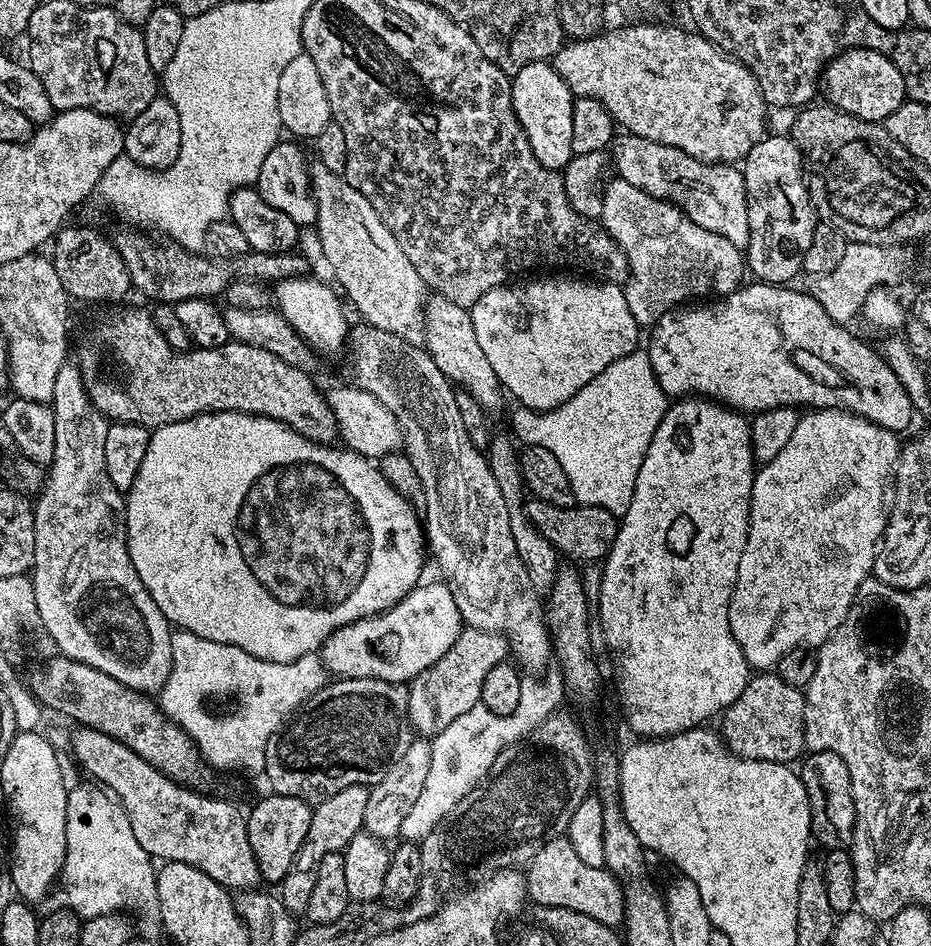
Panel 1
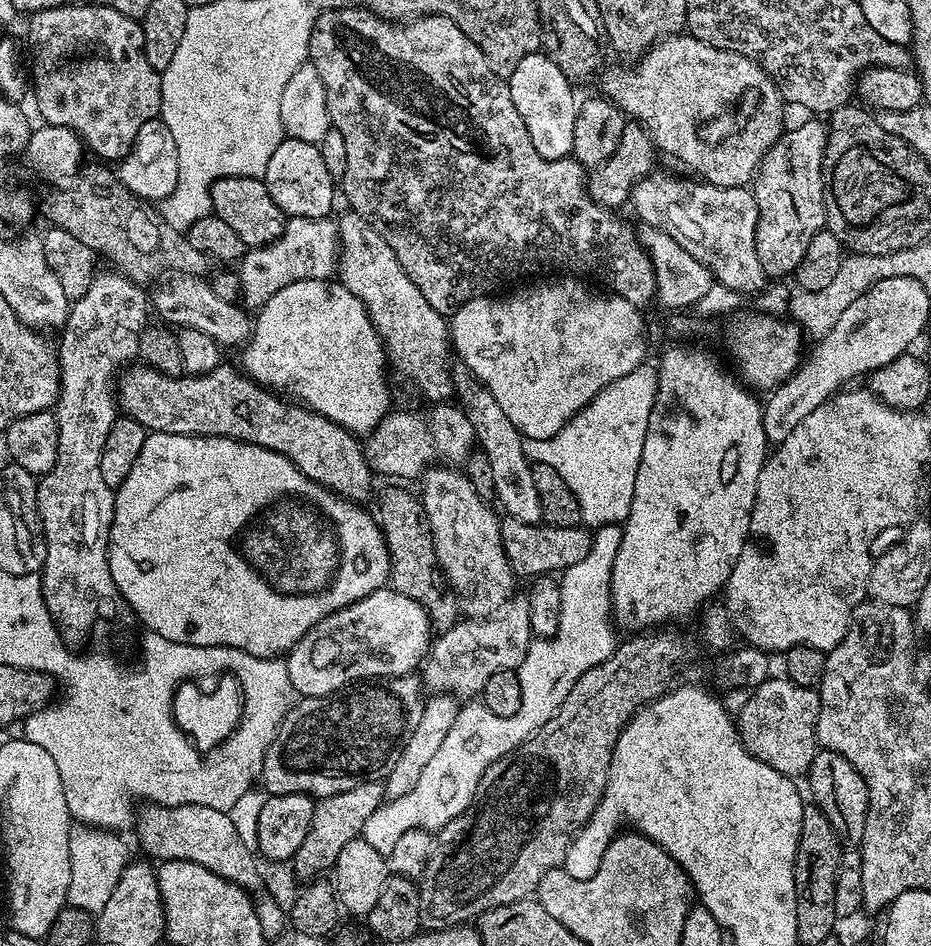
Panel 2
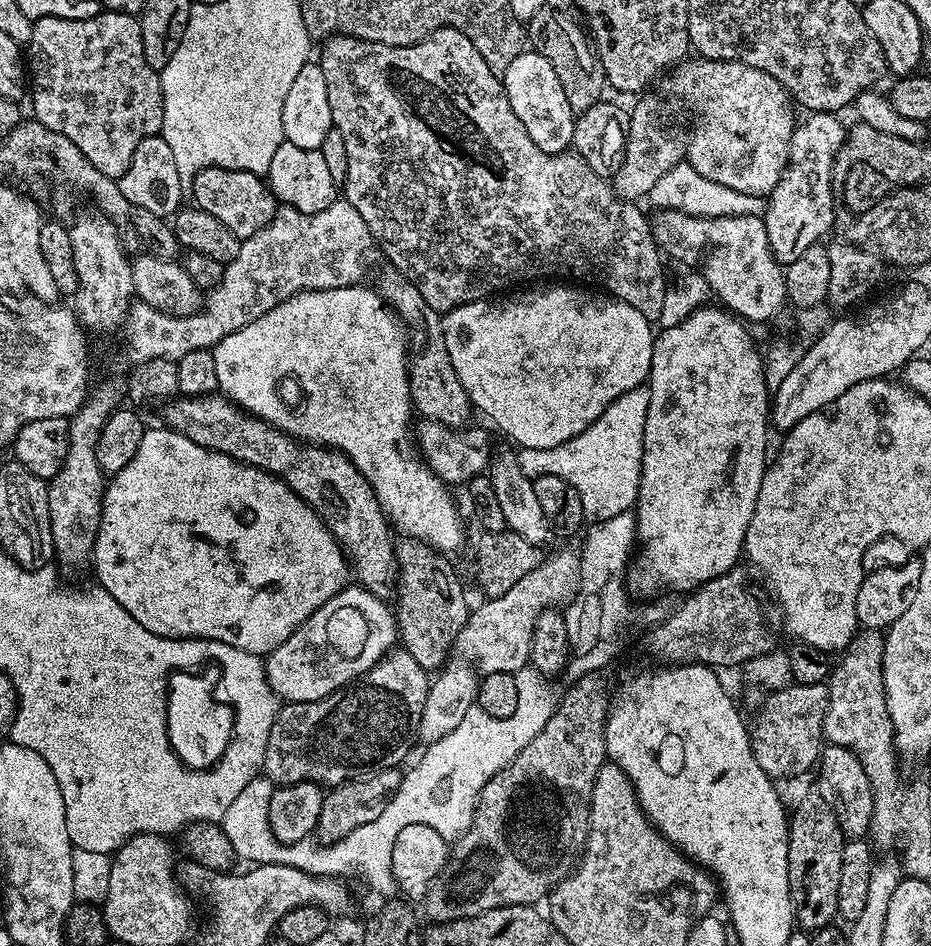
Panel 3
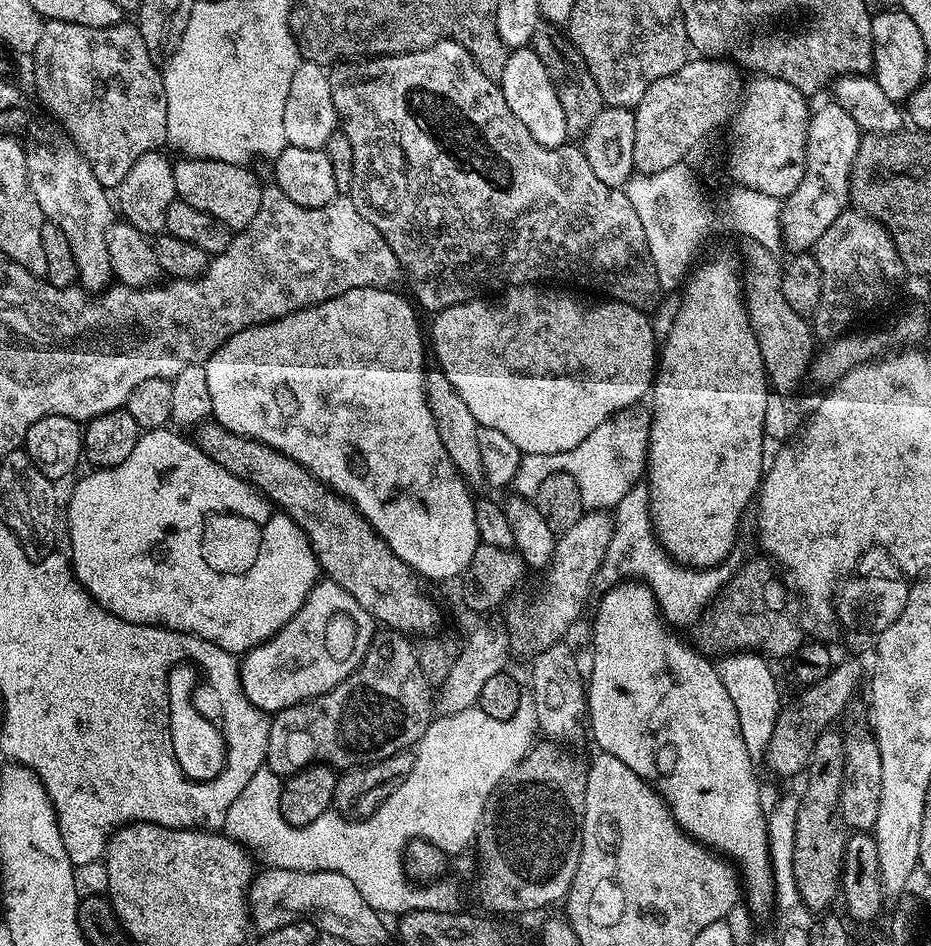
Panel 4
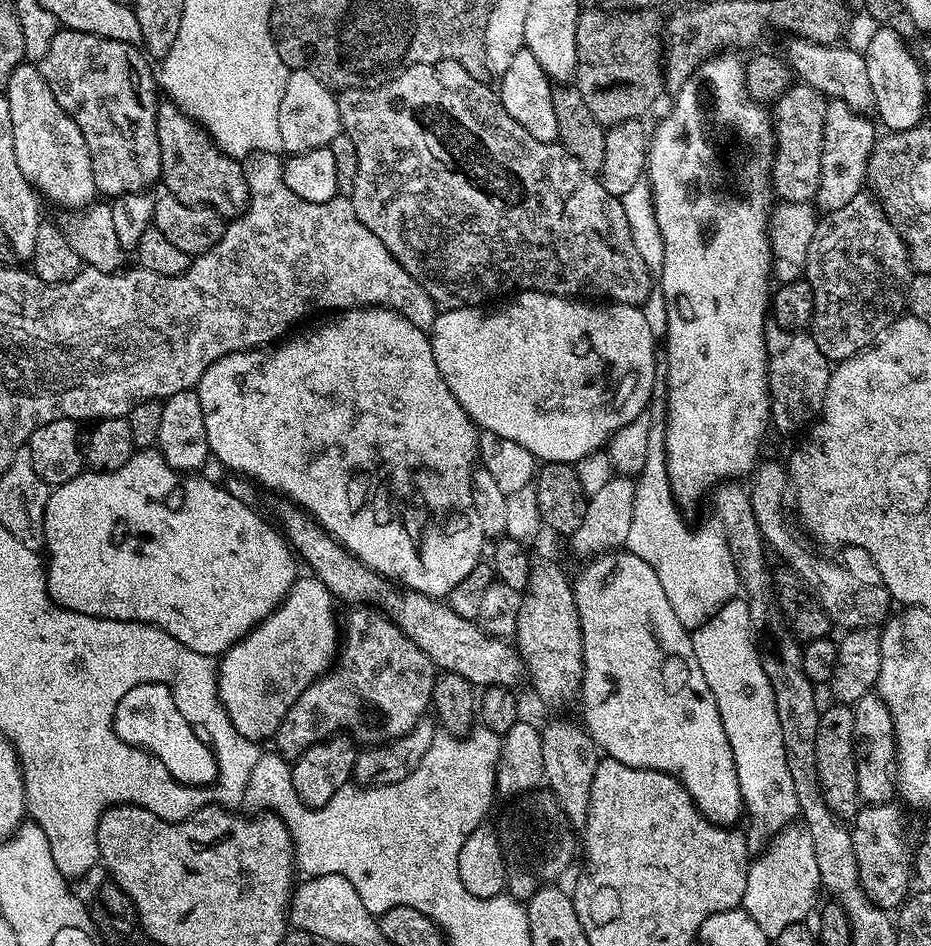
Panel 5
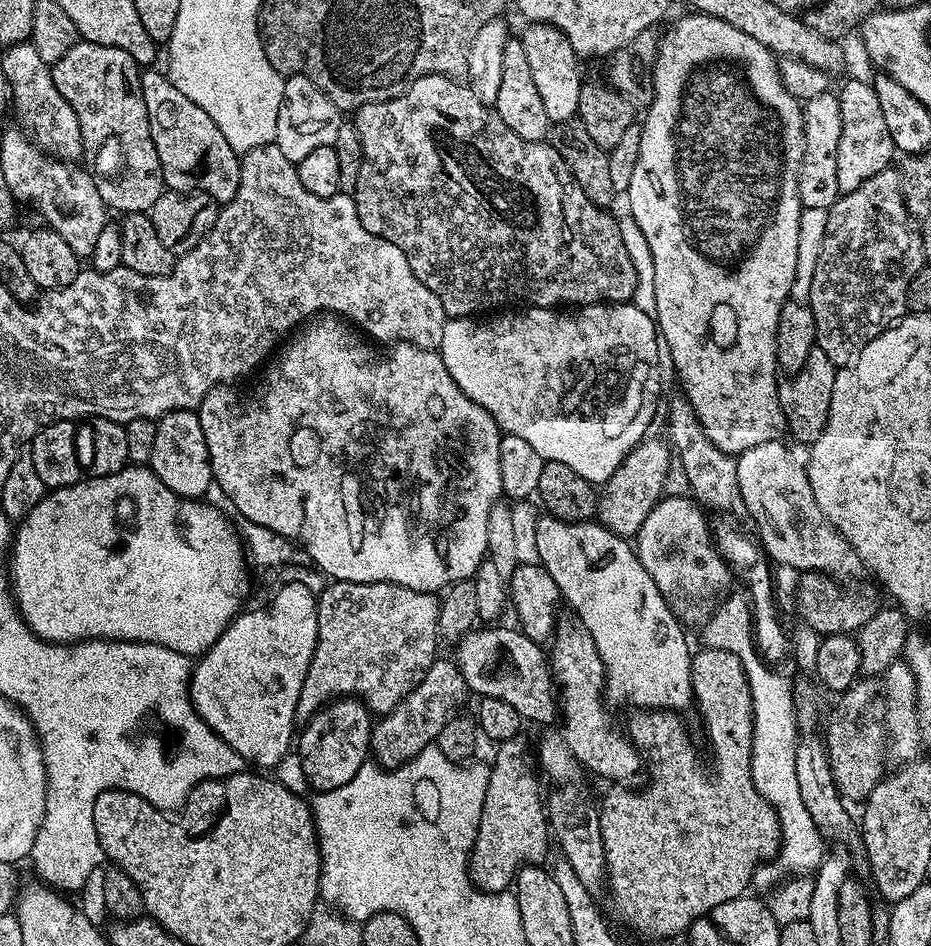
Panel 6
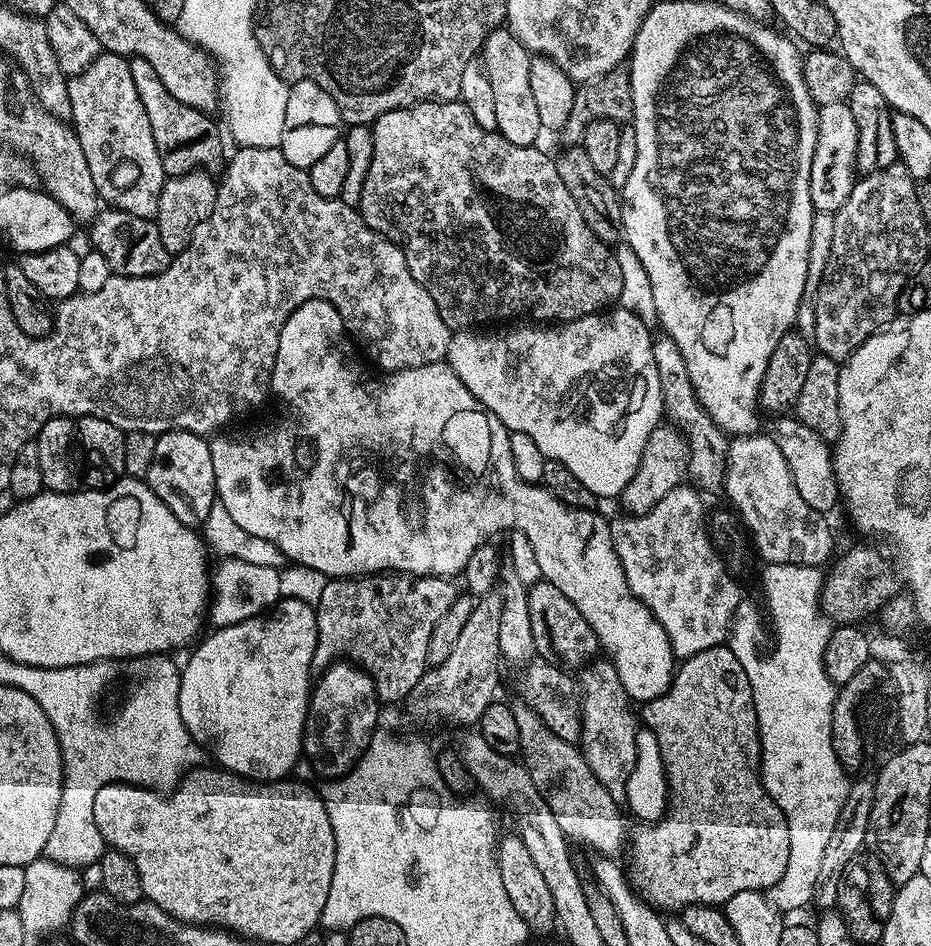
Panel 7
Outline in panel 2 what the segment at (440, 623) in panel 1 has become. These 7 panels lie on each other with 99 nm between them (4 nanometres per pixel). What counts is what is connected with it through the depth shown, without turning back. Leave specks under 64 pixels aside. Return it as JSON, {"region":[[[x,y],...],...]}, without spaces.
{"region":[[[385,586],[376,592],[356,600],[349,608],[338,610],[322,622],[318,622],[295,644],[286,656],[288,677],[292,683],[293,693],[301,697],[331,696],[355,685],[357,682],[368,682],[371,676],[391,678],[415,673],[423,665],[429,647],[434,639],[434,629],[428,612],[414,598],[398,593],[391,586]]]}

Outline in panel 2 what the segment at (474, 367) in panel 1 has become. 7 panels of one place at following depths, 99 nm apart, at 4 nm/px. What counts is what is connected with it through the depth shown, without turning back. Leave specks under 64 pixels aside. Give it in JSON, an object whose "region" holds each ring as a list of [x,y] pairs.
{"region":[[[460,366],[454,372],[454,396],[459,407],[464,409],[466,418],[470,418],[470,426],[476,435],[476,444],[479,451],[486,454],[490,461],[490,471],[494,477],[494,490],[496,491],[494,500],[497,505],[501,504],[507,515],[521,520],[527,524],[538,524],[542,520],[542,502],[538,502],[538,489],[534,486],[534,474],[532,464],[524,453],[525,437],[506,418],[502,411],[502,406],[494,402],[494,394],[486,390],[484,385],[468,371]]]}

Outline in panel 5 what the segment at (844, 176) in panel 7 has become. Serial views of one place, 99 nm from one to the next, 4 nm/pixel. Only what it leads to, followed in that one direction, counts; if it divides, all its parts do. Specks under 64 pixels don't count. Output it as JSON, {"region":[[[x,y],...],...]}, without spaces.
{"region":[[[803,82],[793,83],[775,101],[776,156],[772,160],[772,186],[781,201],[790,204],[815,201],[820,181],[820,155],[827,109],[826,97]]]}

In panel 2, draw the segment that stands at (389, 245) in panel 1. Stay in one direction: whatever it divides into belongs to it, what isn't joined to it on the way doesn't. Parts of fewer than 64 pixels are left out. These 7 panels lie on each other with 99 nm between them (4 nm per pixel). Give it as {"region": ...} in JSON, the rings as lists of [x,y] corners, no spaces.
{"region":[[[344,210],[338,216],[338,280],[350,294],[357,296],[364,304],[376,333],[384,341],[389,361],[396,363],[405,378],[431,402],[448,402],[454,396],[454,376],[448,372],[448,352],[450,356],[450,324],[430,302],[423,297],[421,288],[402,269],[394,250],[384,241],[372,225],[367,224],[358,213]]]}

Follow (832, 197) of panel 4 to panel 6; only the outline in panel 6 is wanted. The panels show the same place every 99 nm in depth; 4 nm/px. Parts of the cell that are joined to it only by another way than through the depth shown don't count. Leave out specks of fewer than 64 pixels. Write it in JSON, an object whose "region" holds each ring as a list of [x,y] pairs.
{"region":[[[867,79],[846,81],[838,88],[838,95],[842,112],[842,138],[838,140],[836,161],[838,186],[841,193],[845,193],[858,190],[866,178],[874,178],[874,174],[890,167],[897,150],[894,138],[890,138],[890,130],[886,127],[886,114],[882,114],[882,106],[878,106],[878,94]]]}

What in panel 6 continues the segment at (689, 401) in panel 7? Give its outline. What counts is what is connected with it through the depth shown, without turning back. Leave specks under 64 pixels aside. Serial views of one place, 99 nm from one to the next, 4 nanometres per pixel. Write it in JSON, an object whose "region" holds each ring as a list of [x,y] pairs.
{"region":[[[676,394],[668,404],[668,432],[671,447],[688,478],[693,499],[716,512],[741,513],[744,503],[738,485],[737,459],[718,449],[718,446],[707,438],[701,423],[698,422],[696,411],[682,394]]]}

